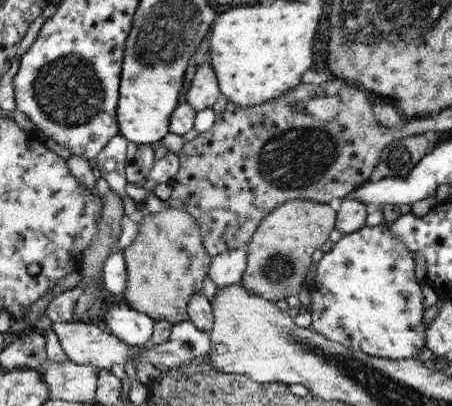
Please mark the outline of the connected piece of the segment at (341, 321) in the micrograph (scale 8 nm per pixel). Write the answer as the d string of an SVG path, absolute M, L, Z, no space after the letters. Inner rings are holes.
M385 222L379 226L366 224L357 232L344 235L340 241L331 244L316 263L317 275L309 312L312 319L310 329L364 354L394 360L416 359L418 352L425 348L424 332L427 332L427 324L422 322L424 296L420 284L416 282L414 260L410 253L404 241L386 228Z

